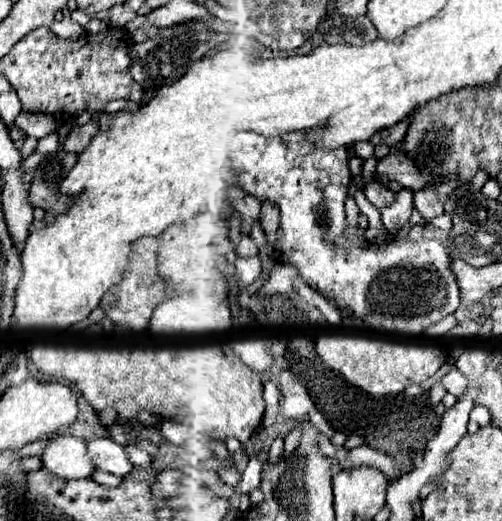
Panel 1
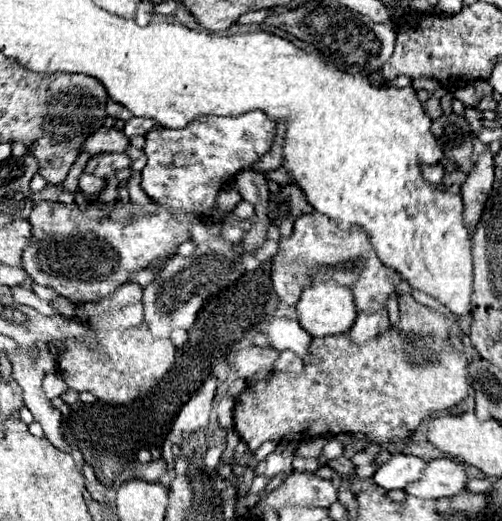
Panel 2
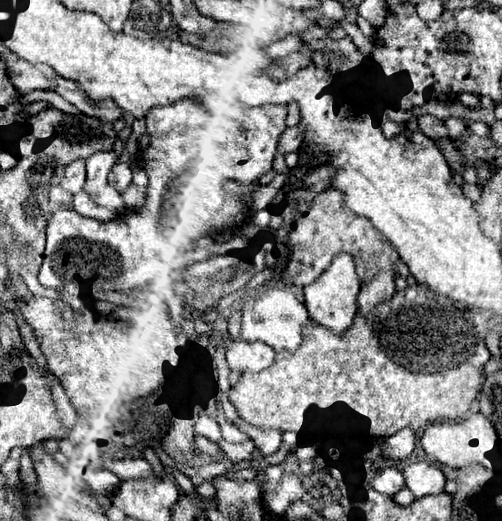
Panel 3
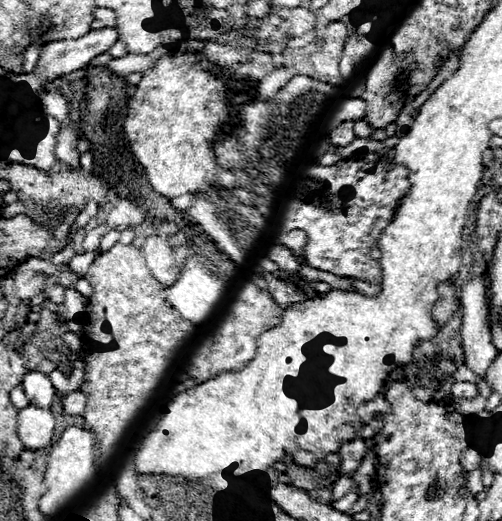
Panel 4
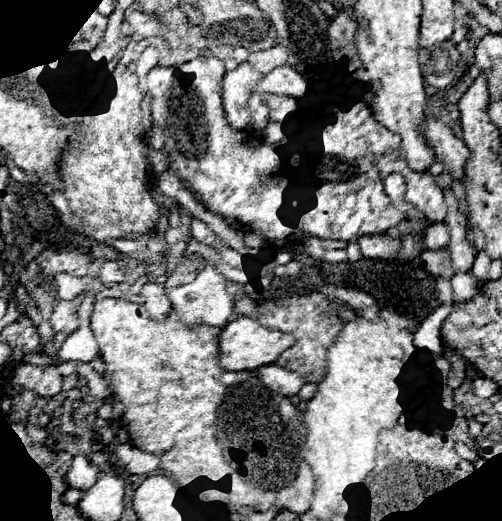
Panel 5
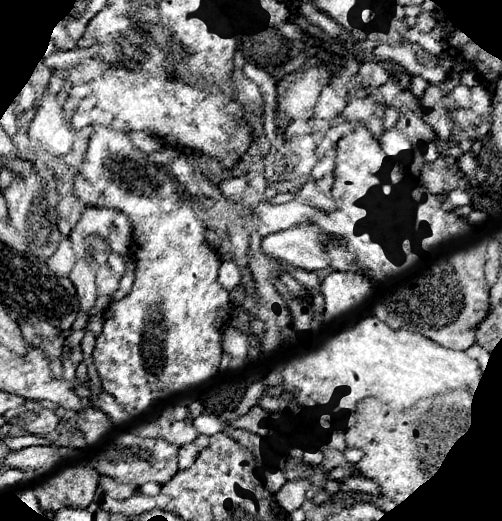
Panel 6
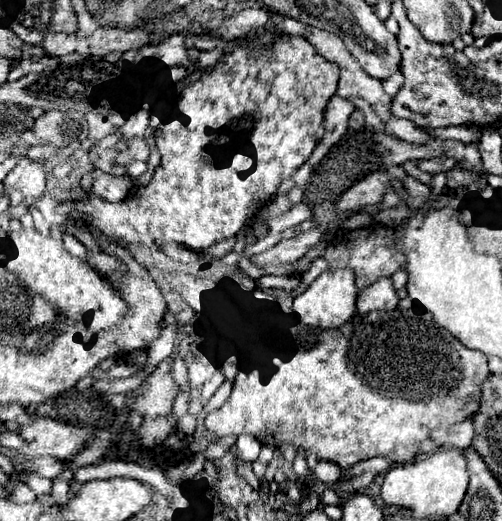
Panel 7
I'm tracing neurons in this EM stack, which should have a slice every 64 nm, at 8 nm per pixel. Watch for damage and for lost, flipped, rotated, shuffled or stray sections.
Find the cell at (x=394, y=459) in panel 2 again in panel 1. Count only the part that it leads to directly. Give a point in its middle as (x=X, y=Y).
(x=107, y=456)

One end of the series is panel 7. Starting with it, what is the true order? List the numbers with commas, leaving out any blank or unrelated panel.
7, 6, 5, 3, 4, 1, 2

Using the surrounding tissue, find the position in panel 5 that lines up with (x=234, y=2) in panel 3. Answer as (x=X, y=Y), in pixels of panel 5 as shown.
(x=484, y=122)

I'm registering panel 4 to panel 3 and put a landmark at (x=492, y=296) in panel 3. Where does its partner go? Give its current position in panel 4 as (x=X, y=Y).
(x=154, y=464)

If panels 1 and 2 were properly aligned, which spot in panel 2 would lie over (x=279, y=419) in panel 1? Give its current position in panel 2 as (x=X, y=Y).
(x=214, y=434)

